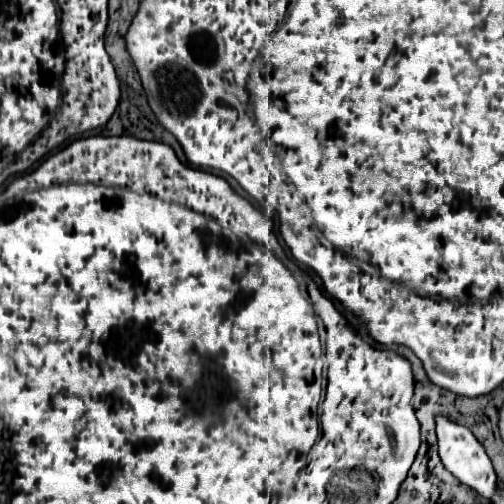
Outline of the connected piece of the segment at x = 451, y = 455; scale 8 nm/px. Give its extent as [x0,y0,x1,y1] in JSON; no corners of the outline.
[436,414,498,500]

